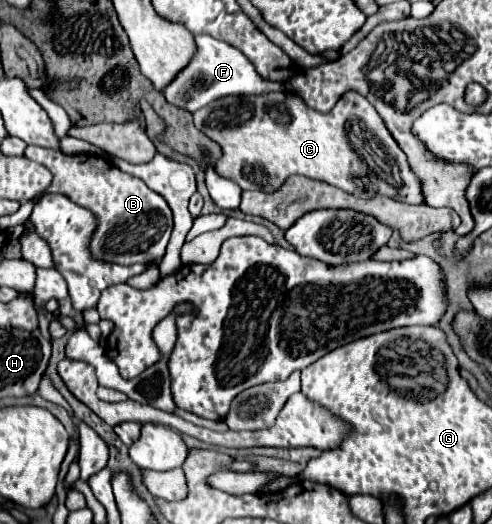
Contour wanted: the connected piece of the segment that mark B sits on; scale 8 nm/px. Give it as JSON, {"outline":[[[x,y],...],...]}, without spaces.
{"outline":[[[26,147],[24,157],[30,161],[36,161],[44,167],[48,167],[54,175],[50,187],[44,191],[48,193],[60,193],[78,203],[80,207],[86,207],[96,217],[96,231],[90,241],[90,253],[98,261],[116,263],[116,265],[134,265],[134,263],[148,263],[156,257],[162,257],[166,253],[166,245],[170,241],[172,233],[172,211],[164,197],[154,193],[134,175],[122,173],[116,165],[110,165],[106,157],[100,155],[64,155],[60,149],[42,149],[42,147]]]}

